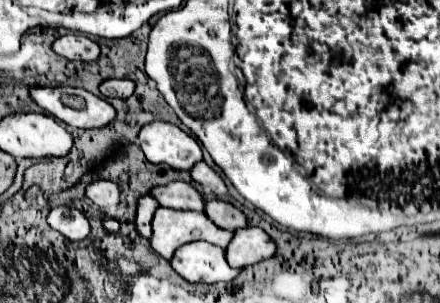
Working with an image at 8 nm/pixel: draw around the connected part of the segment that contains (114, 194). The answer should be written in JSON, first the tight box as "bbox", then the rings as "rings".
{"bbox":[86,181,120,211],"rings":[[[94,181],[86,187],[86,197],[92,205],[106,211],[120,203],[120,189],[112,181]]]}

